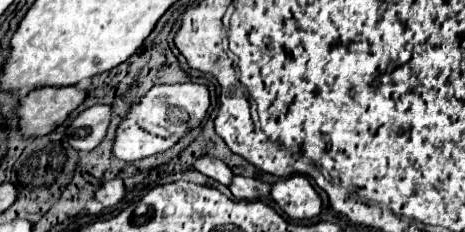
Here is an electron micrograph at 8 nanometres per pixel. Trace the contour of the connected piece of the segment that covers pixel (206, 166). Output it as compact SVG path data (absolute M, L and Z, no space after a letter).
M211 156L199 158L193 166L195 166L195 170L199 170L201 174L205 174L205 176L209 176L209 178L217 180L219 184L225 184L225 186L229 186L231 180L233 180L233 176L235 176L225 162L217 160L217 158L211 158Z

